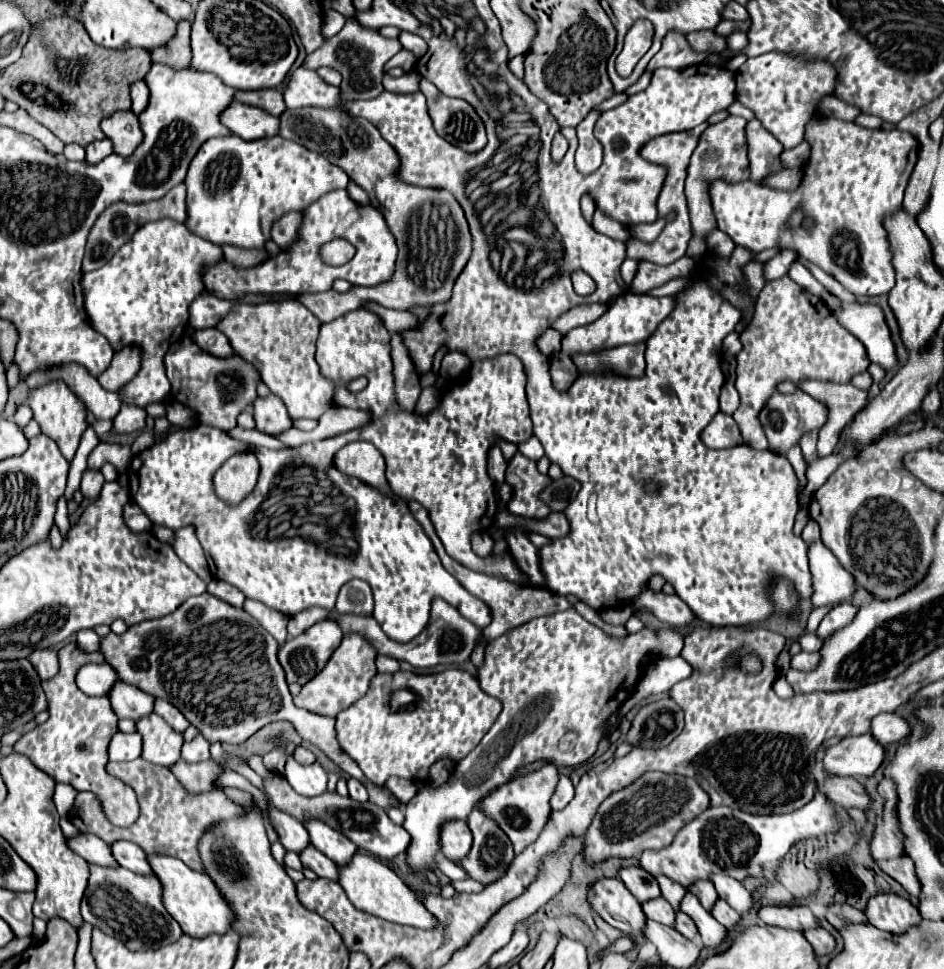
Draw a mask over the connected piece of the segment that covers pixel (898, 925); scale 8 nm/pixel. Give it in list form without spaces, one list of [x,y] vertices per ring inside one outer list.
[[[875,894],[867,900],[867,906],[863,910],[869,924],[873,924],[879,930],[901,934],[913,924],[921,922],[919,910],[905,898],[897,894]]]

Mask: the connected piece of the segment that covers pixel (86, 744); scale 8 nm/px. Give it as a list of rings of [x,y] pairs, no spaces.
[[[75,644],[59,650],[61,670],[55,678],[43,682],[43,690],[49,702],[49,720],[35,730],[23,734],[15,744],[15,752],[27,756],[39,770],[49,774],[55,782],[71,784],[75,790],[93,792],[101,802],[103,814],[115,826],[131,826],[139,818],[139,802],[127,784],[111,778],[105,770],[107,764],[107,742],[113,738],[117,728],[117,716],[111,710],[107,696],[87,696],[75,686],[75,670],[83,662],[103,662],[103,654],[81,654]]]

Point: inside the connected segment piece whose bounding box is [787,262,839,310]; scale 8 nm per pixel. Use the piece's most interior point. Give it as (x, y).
(797, 273)

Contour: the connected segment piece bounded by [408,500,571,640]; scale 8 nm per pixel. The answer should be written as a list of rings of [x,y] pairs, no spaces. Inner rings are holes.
[[[410,500],[408,505],[413,516],[417,518],[417,522],[423,526],[425,534],[429,536],[429,540],[433,542],[433,548],[435,548],[435,552],[439,554],[443,568],[445,568],[447,572],[451,572],[451,574],[453,574],[453,576],[455,576],[455,578],[457,578],[457,580],[459,580],[459,582],[461,582],[461,584],[463,584],[473,596],[477,596],[479,600],[483,600],[483,602],[491,608],[491,612],[493,612],[493,622],[483,630],[483,636],[485,636],[487,640],[493,640],[493,638],[501,636],[503,632],[507,632],[509,628],[521,626],[523,622],[527,622],[527,620],[531,620],[531,618],[547,616],[547,614],[553,614],[553,612],[559,612],[559,610],[567,610],[567,608],[571,608],[571,604],[569,604],[565,598],[559,598],[557,594],[551,594],[551,590],[547,590],[547,588],[519,586],[519,584],[515,584],[515,582],[507,582],[507,580],[501,578],[501,576],[491,576],[491,574],[477,572],[477,570],[471,570],[471,568],[461,566],[461,564],[455,562],[451,556],[447,556],[447,552],[443,550],[443,544],[441,544],[441,540],[439,540],[437,534],[435,534],[435,528],[433,528],[433,524],[431,524],[431,520],[429,520],[427,510],[425,510],[425,508],[423,508],[423,506],[421,506],[416,500]]]

